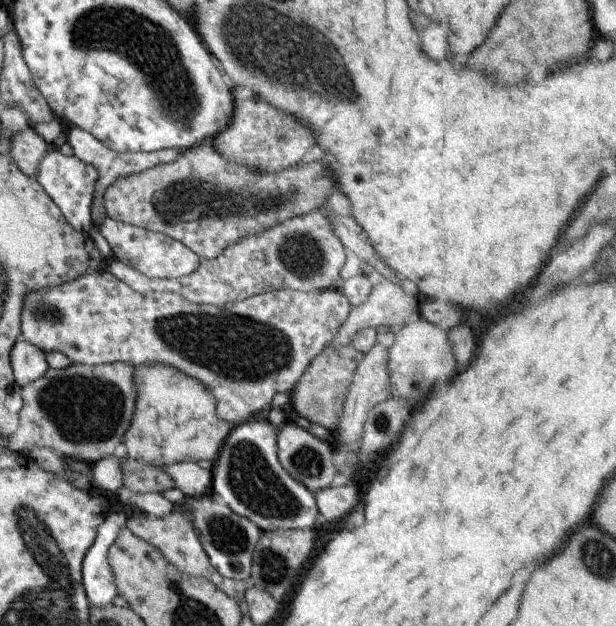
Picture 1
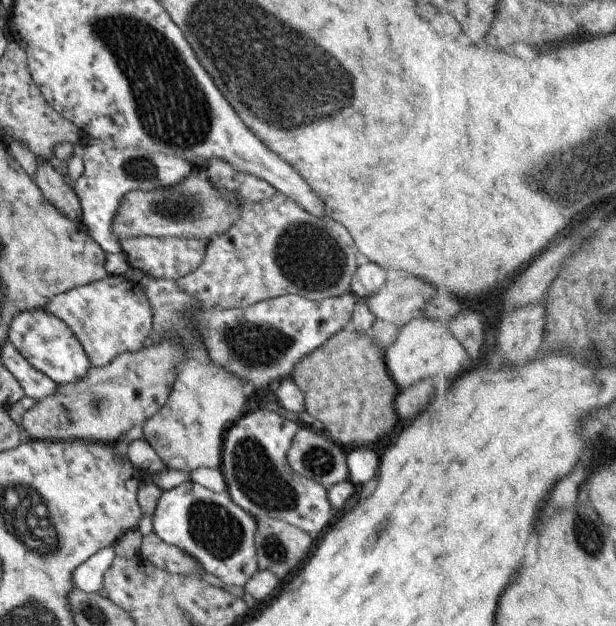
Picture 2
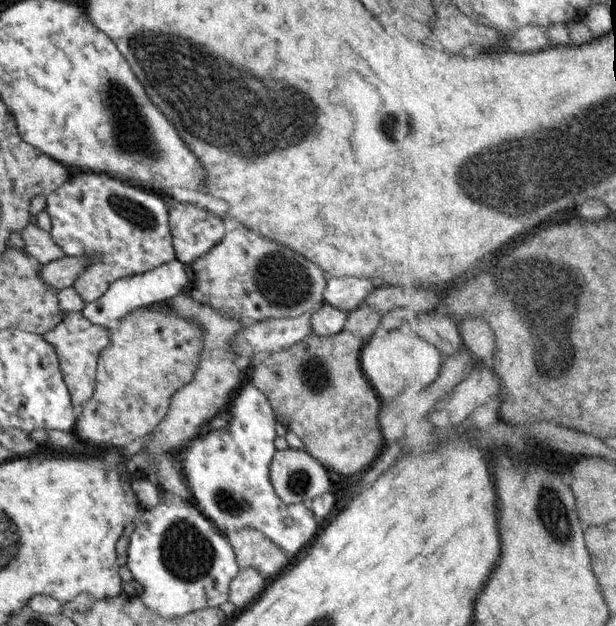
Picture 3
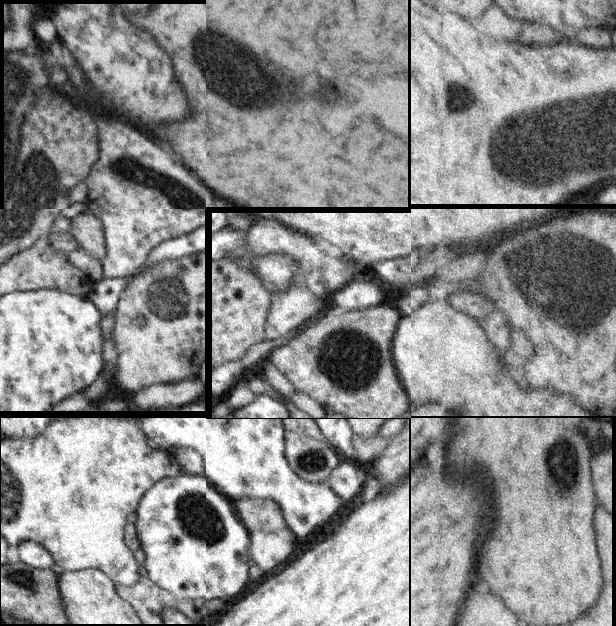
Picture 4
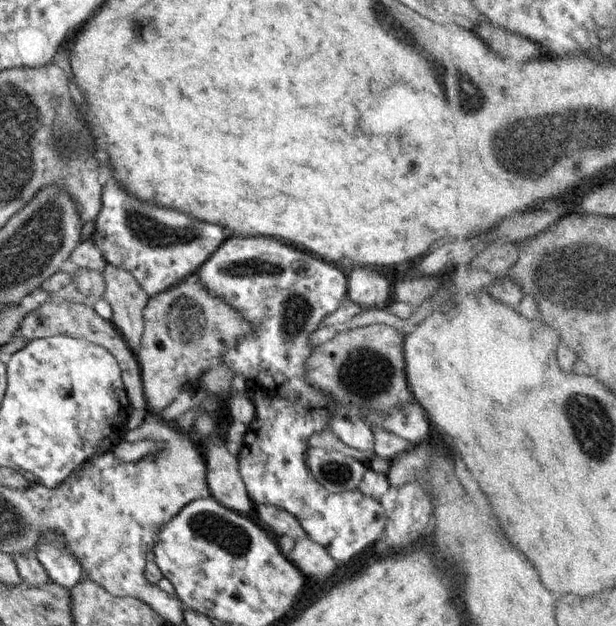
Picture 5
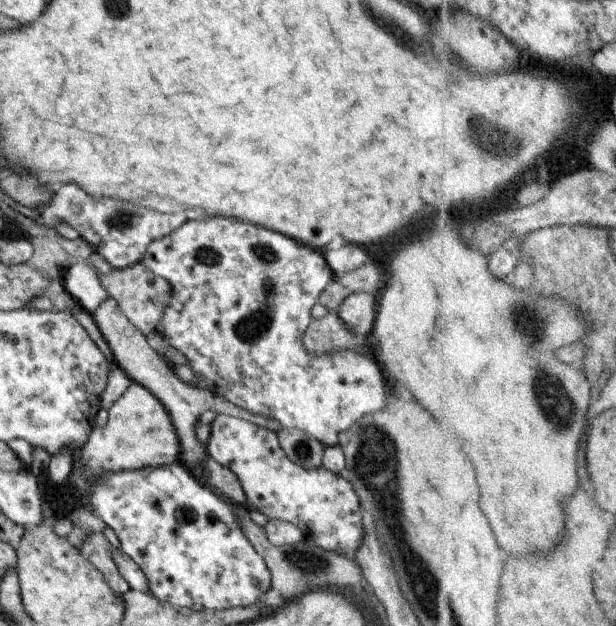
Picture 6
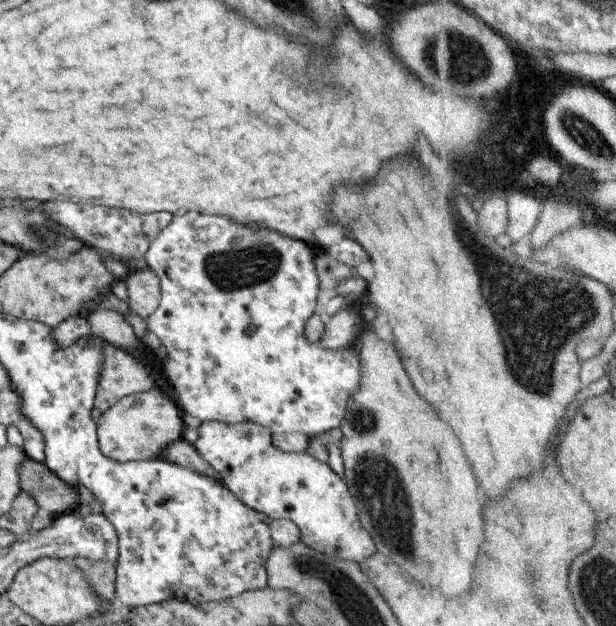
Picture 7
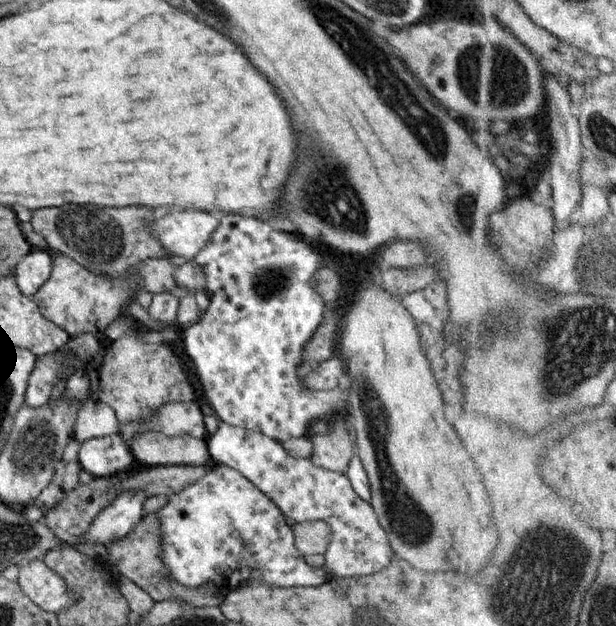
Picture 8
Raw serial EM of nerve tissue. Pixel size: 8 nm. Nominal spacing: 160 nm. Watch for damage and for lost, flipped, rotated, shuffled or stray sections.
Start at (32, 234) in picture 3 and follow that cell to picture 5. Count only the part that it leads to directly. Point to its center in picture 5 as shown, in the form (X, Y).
(124, 294)

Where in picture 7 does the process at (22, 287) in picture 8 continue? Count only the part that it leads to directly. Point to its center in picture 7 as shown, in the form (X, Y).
(183, 536)

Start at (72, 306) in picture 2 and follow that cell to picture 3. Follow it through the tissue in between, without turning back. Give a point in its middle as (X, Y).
(77, 342)

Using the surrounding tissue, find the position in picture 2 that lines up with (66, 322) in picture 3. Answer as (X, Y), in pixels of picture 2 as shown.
(98, 291)

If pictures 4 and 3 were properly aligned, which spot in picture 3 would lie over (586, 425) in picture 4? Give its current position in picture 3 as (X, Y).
(565, 432)

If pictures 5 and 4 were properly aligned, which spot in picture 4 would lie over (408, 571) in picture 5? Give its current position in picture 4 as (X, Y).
(369, 561)

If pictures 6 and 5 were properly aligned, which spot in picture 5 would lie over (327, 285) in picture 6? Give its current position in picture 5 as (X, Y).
(348, 300)

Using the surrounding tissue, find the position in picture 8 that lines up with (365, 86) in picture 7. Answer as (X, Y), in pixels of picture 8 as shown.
(407, 99)

